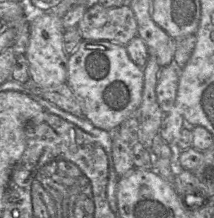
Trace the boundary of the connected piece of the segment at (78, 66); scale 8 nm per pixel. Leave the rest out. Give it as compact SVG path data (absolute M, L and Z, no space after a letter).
M83 39L68 57L67 84L79 98L83 116L95 127L115 132L141 105L144 73L131 60L126 46L107 40Z

